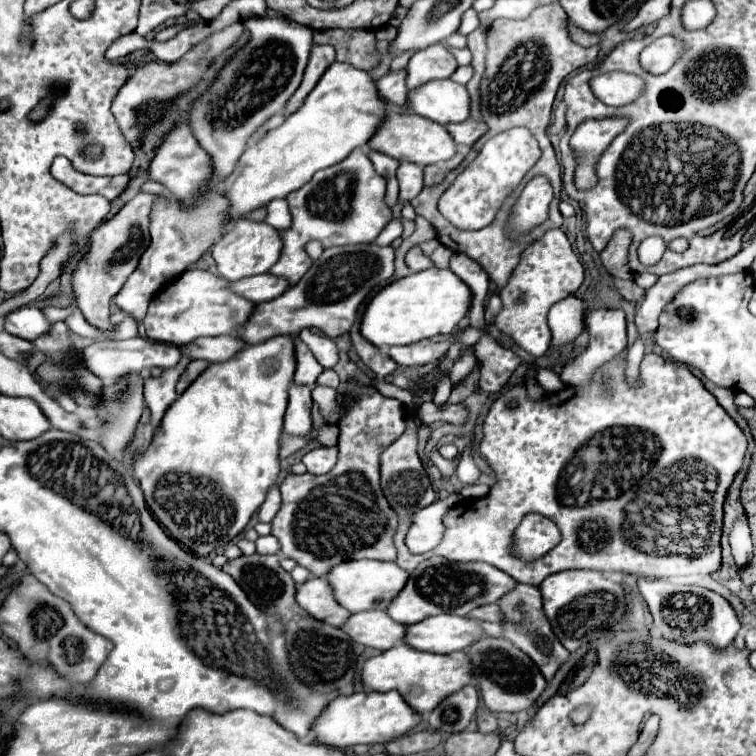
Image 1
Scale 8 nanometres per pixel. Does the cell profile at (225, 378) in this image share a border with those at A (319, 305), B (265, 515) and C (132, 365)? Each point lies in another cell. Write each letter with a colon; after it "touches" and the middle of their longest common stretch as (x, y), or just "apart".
A: touches (269, 338)
B: touches (266, 497)
C: apart

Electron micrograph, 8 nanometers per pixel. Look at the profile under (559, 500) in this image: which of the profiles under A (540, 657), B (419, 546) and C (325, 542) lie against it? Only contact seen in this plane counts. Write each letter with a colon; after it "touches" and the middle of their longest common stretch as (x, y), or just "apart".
A: touches (528, 584)
B: touches (438, 543)
C: touches (393, 541)

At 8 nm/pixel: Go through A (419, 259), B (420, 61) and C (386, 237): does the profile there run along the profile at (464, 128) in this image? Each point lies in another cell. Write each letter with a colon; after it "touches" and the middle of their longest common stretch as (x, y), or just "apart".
A: apart
B: apart
C: apart

